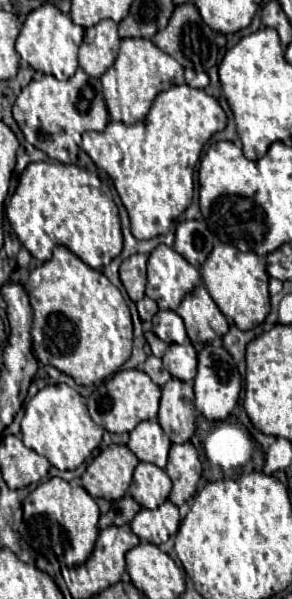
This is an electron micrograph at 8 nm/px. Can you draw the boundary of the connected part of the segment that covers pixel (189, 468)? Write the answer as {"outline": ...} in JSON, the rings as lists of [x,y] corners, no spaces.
{"outline":[[[191,441],[181,445],[175,445],[175,443],[171,445],[165,471],[173,481],[173,491],[169,495],[169,501],[177,507],[183,507],[195,495],[197,481],[201,477],[199,453]]]}

